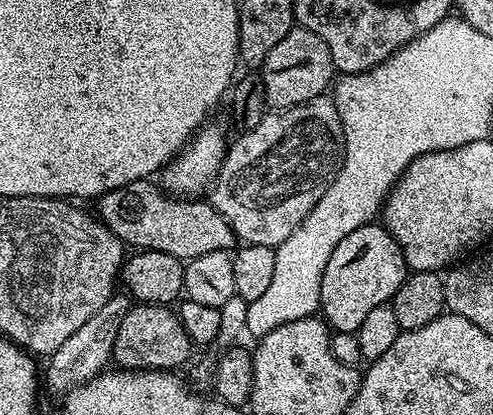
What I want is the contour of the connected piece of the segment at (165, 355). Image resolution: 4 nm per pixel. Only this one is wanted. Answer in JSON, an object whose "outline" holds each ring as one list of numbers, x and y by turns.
{"outline":[[142,303,130,306,119,333,115,333,112,362,127,371,173,371,189,359,195,345,187,337,187,329,179,321,172,306,159,303]]}

